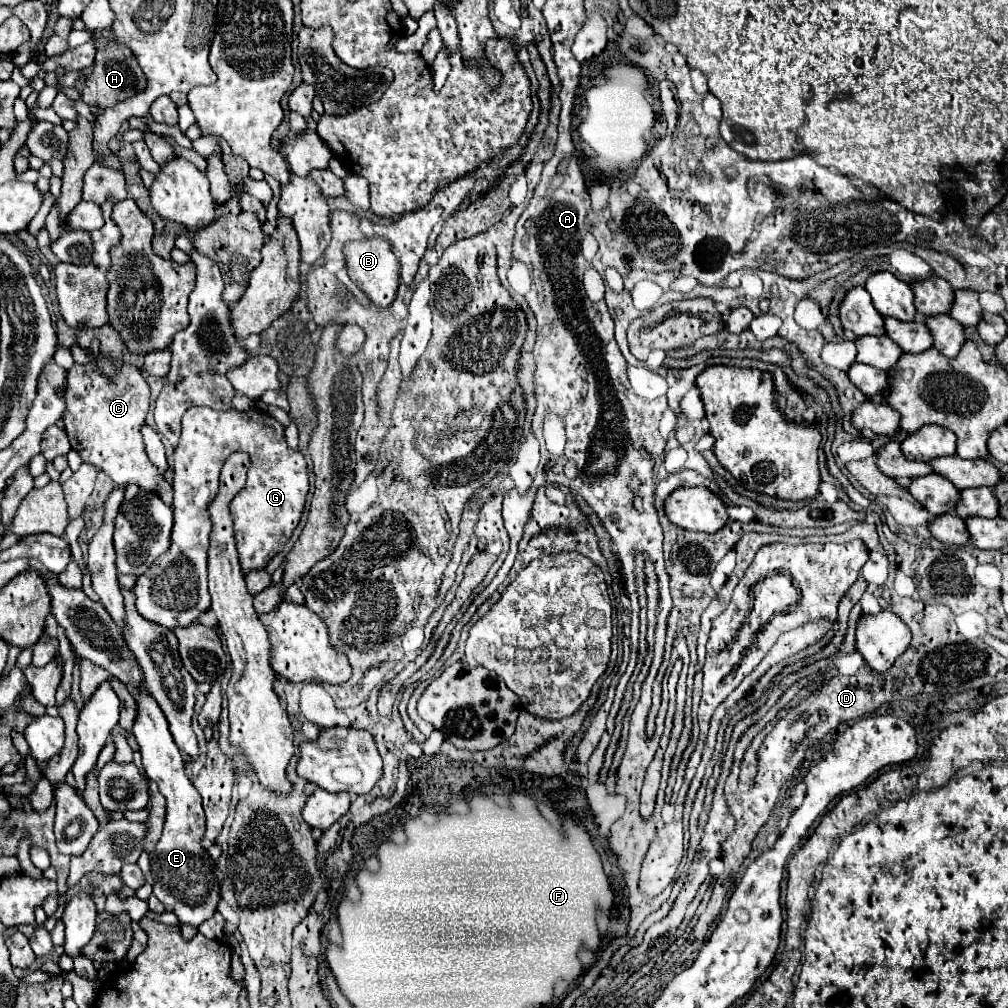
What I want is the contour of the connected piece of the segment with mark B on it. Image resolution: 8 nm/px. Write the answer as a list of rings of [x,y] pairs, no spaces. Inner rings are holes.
[[[378,236],[358,240],[358,242],[346,242],[344,256],[346,256],[350,280],[354,284],[358,284],[358,288],[372,300],[374,306],[378,306],[380,310],[388,308],[394,302],[396,290],[400,286],[400,264],[398,264],[398,258],[392,252],[390,244]]]

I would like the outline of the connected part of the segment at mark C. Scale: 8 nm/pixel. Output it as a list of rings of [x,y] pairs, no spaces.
[[[94,364],[72,366],[68,370],[66,410],[62,420],[72,448],[84,462],[106,472],[118,486],[136,484],[140,488],[138,498],[148,498],[150,494],[158,496],[160,484],[166,480],[164,472],[158,474],[158,466],[146,458],[142,446],[140,428],[148,414],[148,400],[150,388],[136,366],[126,364],[114,380],[102,376]]]

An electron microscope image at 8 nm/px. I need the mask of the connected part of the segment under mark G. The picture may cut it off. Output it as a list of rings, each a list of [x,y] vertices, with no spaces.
[[[200,406],[188,408],[182,416],[180,444],[174,450],[172,544],[166,554],[162,554],[162,558],[158,558],[158,562],[154,562],[154,566],[150,566],[150,570],[136,580],[132,590],[136,594],[136,610],[142,618],[174,630],[178,626],[192,624],[200,612],[210,608],[208,504],[218,492],[222,464],[232,452],[238,450],[248,452],[252,458],[246,486],[230,504],[242,572],[264,568],[290,540],[292,530],[300,522],[308,494],[308,468],[304,456],[298,450],[288,448],[284,428],[270,414],[258,408],[250,408],[248,412],[218,412]]]

